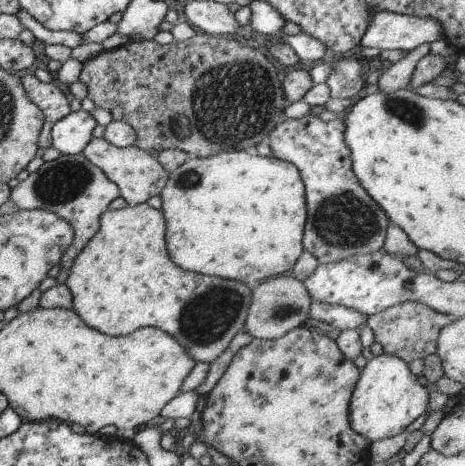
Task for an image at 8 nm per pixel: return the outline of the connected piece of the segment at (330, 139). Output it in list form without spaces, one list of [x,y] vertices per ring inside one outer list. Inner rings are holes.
[[[308,113],[297,119],[284,118],[270,131],[266,142],[273,157],[284,159],[299,170],[307,210],[301,245],[318,264],[381,250],[388,225],[384,211],[366,194],[352,172],[351,152],[344,144],[343,130],[341,117],[326,122]]]

